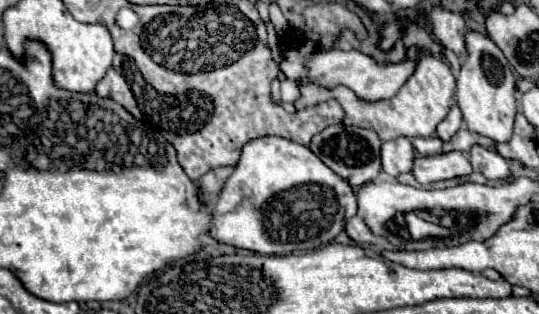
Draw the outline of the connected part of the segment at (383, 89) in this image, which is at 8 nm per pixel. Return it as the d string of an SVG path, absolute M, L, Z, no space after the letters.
M411 46L405 52L405 60L397 62L397 64L379 64L375 62L371 56L359 52L359 50L329 50L329 52L321 52L317 50L311 60L307 62L309 66L309 80L317 82L325 88L335 88L337 84L343 84L347 88L351 88L357 96L361 96L363 100L383 100L383 98L391 98L397 94L397 90L405 84L405 80L413 74L415 66L419 62L419 48Z

